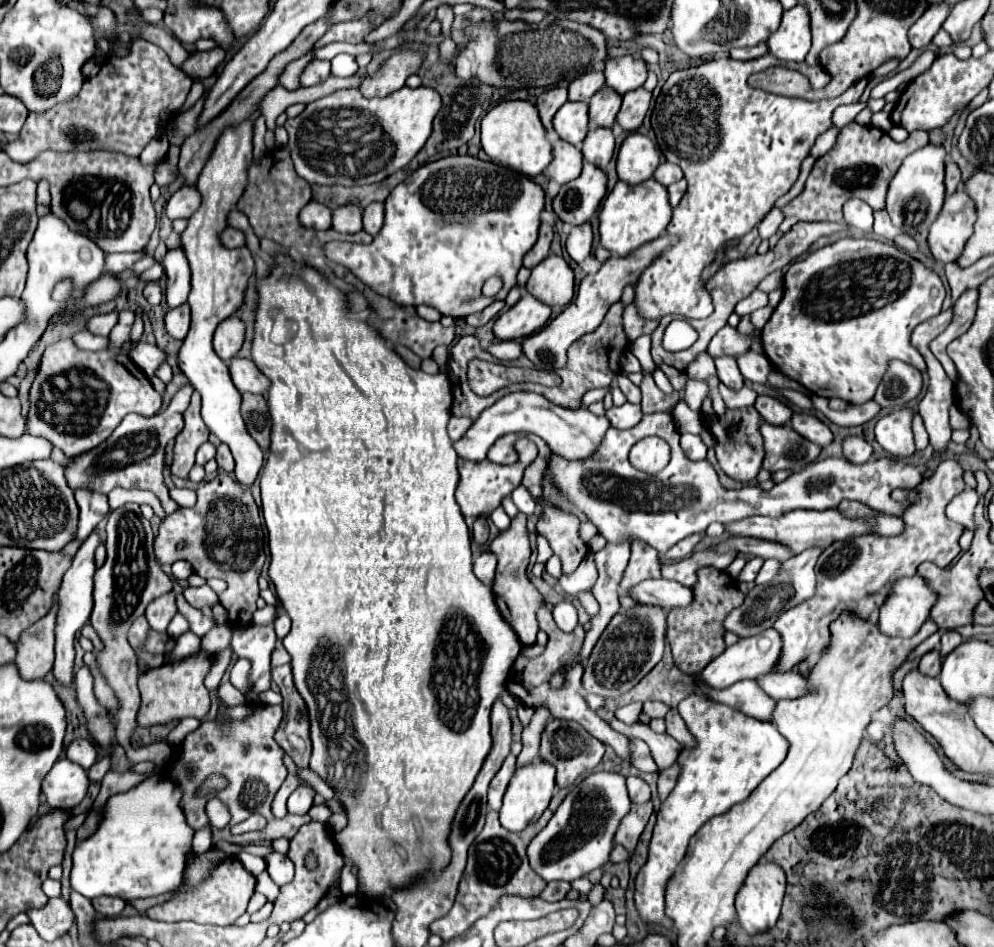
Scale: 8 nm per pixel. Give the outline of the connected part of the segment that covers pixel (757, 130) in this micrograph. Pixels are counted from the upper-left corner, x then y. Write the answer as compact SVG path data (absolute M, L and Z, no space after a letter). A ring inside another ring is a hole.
M772 54L748 62L712 60L696 68L678 70L664 82L652 112L652 128L664 158L682 168L688 190L666 228L676 242L638 280L634 302L644 318L662 318L666 314L706 318L712 314L710 294L700 278L704 266L714 260L724 242L746 236L772 210L776 198L786 194L796 182L800 164L816 136L832 126L832 112L842 104L858 102L866 88L864 78L842 96L818 102L750 88L748 76L770 66L790 66L802 72L814 90L830 82L830 76L820 66L806 66L806 62L782 64Z

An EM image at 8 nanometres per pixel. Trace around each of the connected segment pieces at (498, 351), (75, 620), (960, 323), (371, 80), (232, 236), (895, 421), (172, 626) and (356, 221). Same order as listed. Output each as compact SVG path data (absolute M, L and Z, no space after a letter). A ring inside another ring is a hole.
M494 342L492 346L486 348L486 352L490 352L494 358L498 360L516 360L522 354L520 342Z
M90 534L86 542L74 556L70 570L64 574L62 586L58 590L58 612L56 612L56 662L54 662L54 676L64 684L72 684L72 666L74 666L74 634L88 622L92 612L92 588L94 588L94 550L100 544L98 534Z
M966 290L954 304L952 304L952 322L950 326L934 340L934 344L930 344L930 348L934 350L934 356L942 362L946 374L950 376L952 382L958 380L958 372L956 372L956 366L954 362L950 360L950 356L946 354L946 346L956 340L958 336L962 336L970 326L972 326L972 320L974 320L974 314L976 314L976 302L978 302L978 292L976 290Z
M398 52L388 62L384 62L378 72L368 76L366 82L362 82L360 92L366 98L388 96L390 92L402 88L410 74L418 72L420 62L422 62L422 56L418 52Z
M228 228L224 234L222 234L222 244L226 248L240 248L246 244L246 238L244 238L244 232L242 230L236 230L236 228Z
M910 408L894 410L886 416L882 416L874 426L876 442L888 454L892 454L896 458L912 456L916 450L914 440L912 440L912 430L910 430L912 414L914 414L914 410L910 410Z
M177 612L175 616L172 618L167 628L167 632L168 634L170 634L170 636L178 638L180 634L184 634L186 630L188 630L188 624L186 624L186 618L184 618L182 614Z
M352 204L332 210L332 228L342 234L360 232L362 230L362 210Z

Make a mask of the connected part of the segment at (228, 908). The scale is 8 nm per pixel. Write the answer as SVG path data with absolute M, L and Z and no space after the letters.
M226 856L216 868L212 868L210 876L200 882L196 888L190 888L186 884L180 884L176 896L170 900L152 906L146 916L162 922L182 922L190 920L196 924L218 924L218 926L228 926L234 924L238 916L246 912L248 900L254 894L254 884L256 878L238 862L236 856Z

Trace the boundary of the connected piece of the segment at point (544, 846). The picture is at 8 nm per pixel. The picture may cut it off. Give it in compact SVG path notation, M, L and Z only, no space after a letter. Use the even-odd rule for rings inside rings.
M592 772L582 778L562 800L550 822L538 832L528 848L526 856L530 868L546 882L566 880L572 882L588 872L602 868L610 860L614 848L614 834L620 820L630 812L630 798L626 790L626 778L618 772Z

